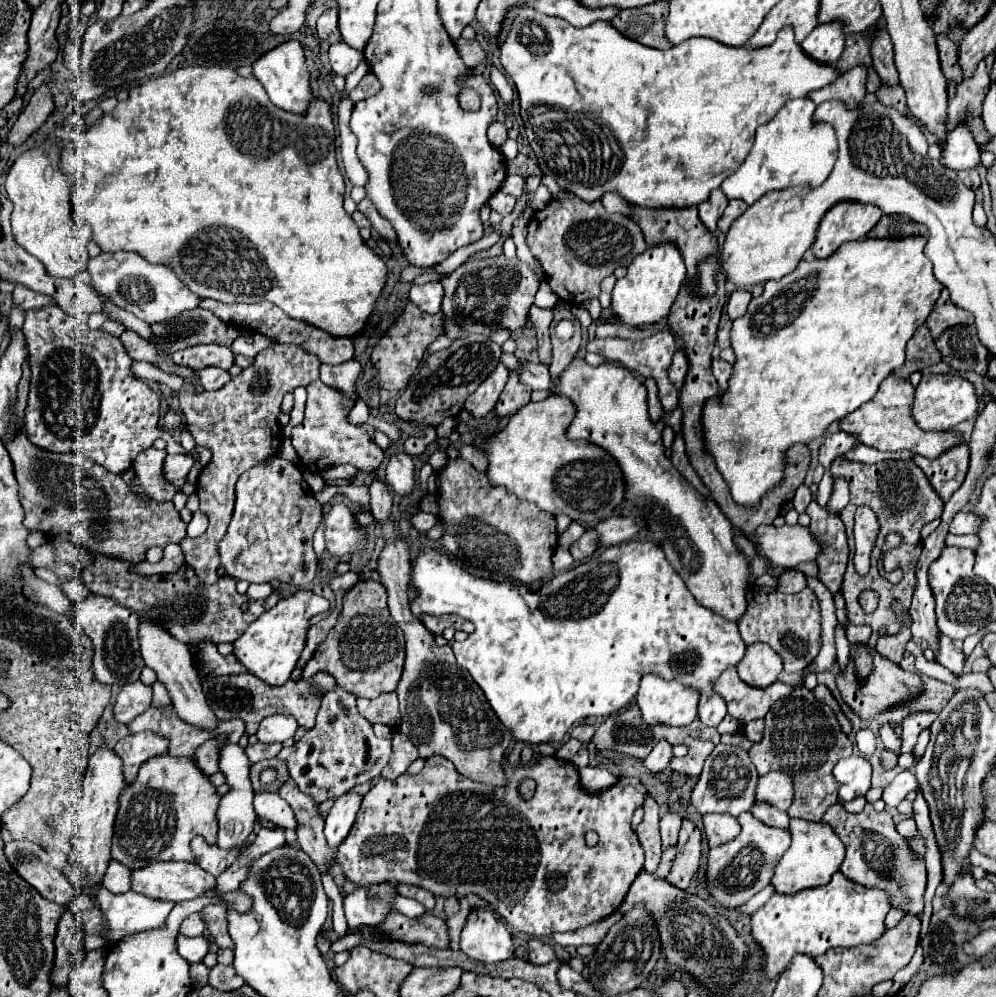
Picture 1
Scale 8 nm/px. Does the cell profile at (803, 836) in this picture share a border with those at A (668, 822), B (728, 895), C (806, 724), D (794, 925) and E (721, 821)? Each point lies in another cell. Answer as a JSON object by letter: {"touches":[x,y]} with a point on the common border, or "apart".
{"A":"apart","B":{"touches":[782,854]},"C":{"touches":[805,819]},"D":{"touches":[808,887]},"E":"apart"}

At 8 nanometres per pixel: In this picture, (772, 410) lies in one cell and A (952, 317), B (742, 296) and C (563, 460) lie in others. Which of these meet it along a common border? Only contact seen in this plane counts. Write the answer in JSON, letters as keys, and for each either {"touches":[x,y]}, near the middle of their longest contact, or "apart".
{"A":{"touches":[934,304]},"B":{"touches":[745,311]},"C":"apart"}

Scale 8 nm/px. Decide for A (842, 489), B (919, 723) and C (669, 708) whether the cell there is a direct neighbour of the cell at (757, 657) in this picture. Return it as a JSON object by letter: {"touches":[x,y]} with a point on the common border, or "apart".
{"A":"apart","B":"apart","C":"apart"}

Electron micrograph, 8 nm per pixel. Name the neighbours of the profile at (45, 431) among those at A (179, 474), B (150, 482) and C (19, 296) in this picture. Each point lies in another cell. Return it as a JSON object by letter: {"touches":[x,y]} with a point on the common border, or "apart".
{"A":{"touches":[176,453]},"B":{"touches":[138,454]},"C":{"touches":[39,307]}}

